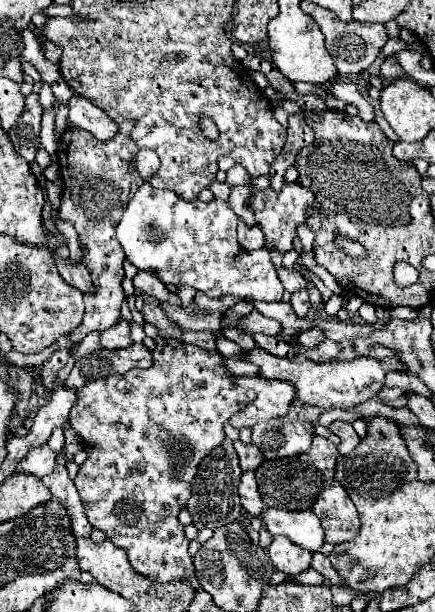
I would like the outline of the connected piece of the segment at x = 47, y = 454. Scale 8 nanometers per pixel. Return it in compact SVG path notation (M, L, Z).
M40 445L30 449L30 453L18 463L16 473L24 473L24 475L34 475L38 479L42 479L44 475L50 475L54 469L56 461L56 453L48 447L48 445Z

